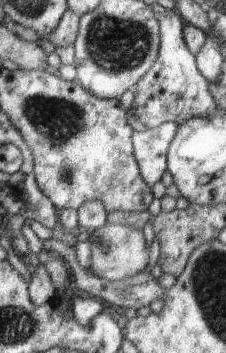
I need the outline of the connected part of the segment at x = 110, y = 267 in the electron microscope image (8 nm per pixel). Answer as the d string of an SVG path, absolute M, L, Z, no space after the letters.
M106 222L104 229L91 241L91 272L109 281L119 281L143 273L148 266L149 245L142 230L134 225Z

